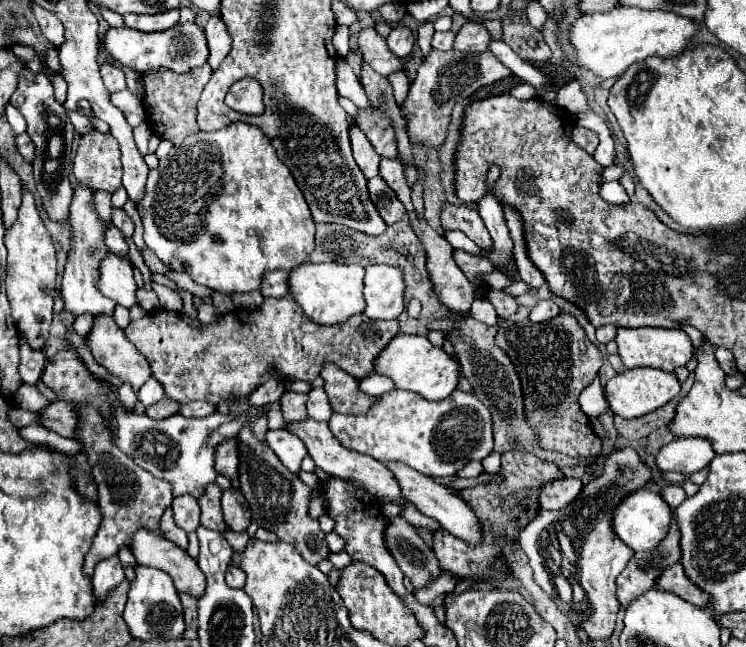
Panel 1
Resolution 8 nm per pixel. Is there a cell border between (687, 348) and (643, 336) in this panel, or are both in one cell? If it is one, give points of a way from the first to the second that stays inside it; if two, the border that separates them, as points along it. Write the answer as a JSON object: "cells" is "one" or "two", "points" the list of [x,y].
{"cells":"one","points":[[665,341]]}

